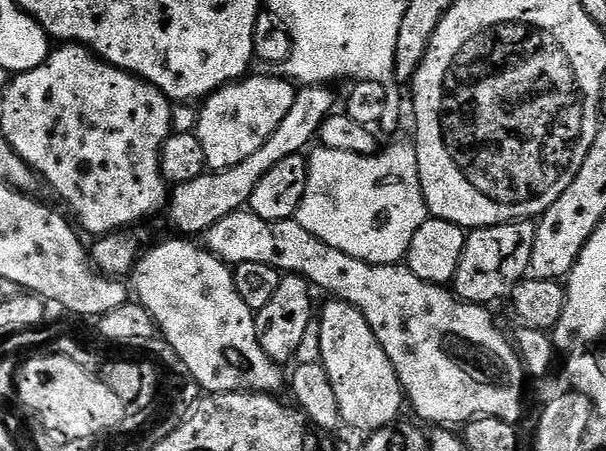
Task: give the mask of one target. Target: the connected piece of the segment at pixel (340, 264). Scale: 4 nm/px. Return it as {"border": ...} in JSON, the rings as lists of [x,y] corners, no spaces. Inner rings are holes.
{"border":[[[249,208],[237,210],[232,216],[224,216],[220,224],[212,224],[212,228],[204,235],[204,246],[231,267],[249,262],[272,264],[272,268],[282,271],[283,275],[298,274],[311,287],[318,289],[319,286],[335,299],[355,306],[374,330],[374,335],[397,372],[409,405],[411,402],[422,419],[434,422],[432,424],[436,426],[461,425],[476,417],[502,419],[514,425],[521,423],[524,384],[528,378],[517,349],[511,339],[509,342],[498,331],[486,306],[462,302],[446,286],[420,280],[420,276],[413,274],[405,264],[373,266],[364,260],[356,260],[348,256],[348,252],[340,252],[340,248],[332,248],[332,244],[324,244],[324,240],[312,236],[312,232],[308,232],[308,228],[301,226],[294,218],[269,222],[260,220],[260,216],[253,214]]]}

